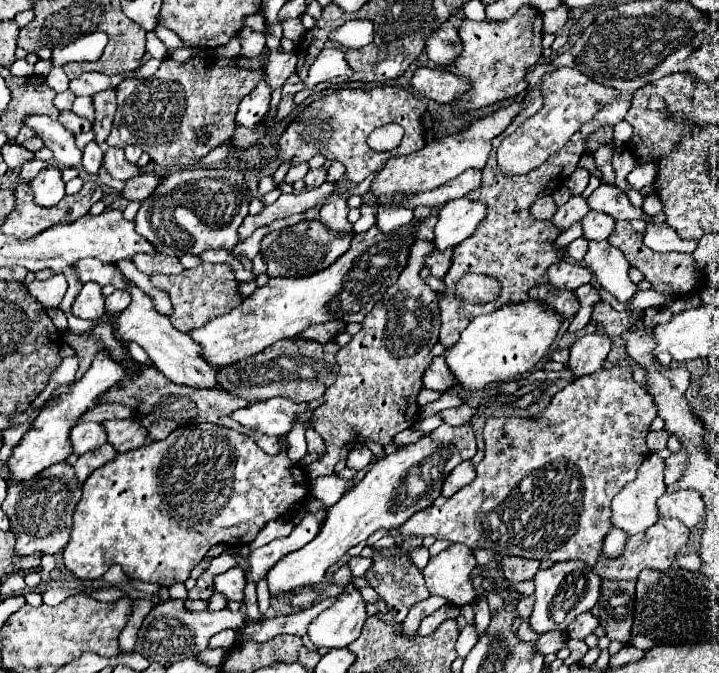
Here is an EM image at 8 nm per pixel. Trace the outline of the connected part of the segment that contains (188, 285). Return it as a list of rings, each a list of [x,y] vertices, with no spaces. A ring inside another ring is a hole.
[[[201,263],[195,269],[185,269],[179,275],[171,275],[169,283],[163,287],[157,285],[157,289],[165,291],[171,297],[173,313],[169,315],[169,319],[173,327],[183,333],[203,327],[205,323],[209,323],[209,319],[225,315],[245,301],[245,297],[241,297],[237,291],[237,279],[233,279],[231,267],[225,263]]]

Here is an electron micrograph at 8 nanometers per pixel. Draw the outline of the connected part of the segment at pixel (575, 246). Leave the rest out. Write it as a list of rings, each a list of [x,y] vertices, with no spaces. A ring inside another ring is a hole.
[[[579,237],[579,239],[575,239],[573,243],[569,243],[569,247],[567,247],[567,257],[573,259],[573,261],[577,261],[577,263],[581,263],[585,251],[587,251],[587,239]]]

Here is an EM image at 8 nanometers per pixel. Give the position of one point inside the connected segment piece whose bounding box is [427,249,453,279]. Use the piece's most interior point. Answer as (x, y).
(434, 260)

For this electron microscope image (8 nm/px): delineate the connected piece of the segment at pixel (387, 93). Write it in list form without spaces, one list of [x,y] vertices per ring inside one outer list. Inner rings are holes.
[[[383,85],[371,89],[337,89],[311,101],[283,131],[275,151],[279,163],[299,165],[315,155],[323,155],[329,161],[339,161],[345,165],[345,181],[361,183],[365,177],[375,173],[389,157],[409,155],[425,147],[425,127],[421,123],[421,113],[427,111],[427,103],[417,99],[411,91],[403,87]],[[385,123],[399,123],[405,129],[403,141],[393,151],[373,151],[367,145],[367,135]]]

